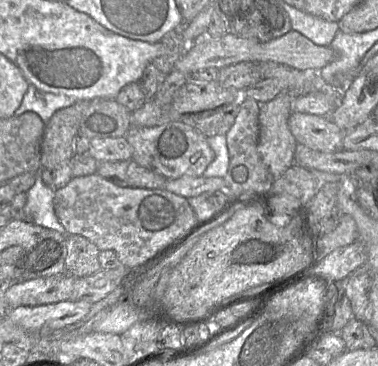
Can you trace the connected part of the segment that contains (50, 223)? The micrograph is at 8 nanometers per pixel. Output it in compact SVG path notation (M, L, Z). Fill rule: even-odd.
M40 167L36 172L34 185L26 192L27 200L21 212L21 217L36 225L67 235L66 229L60 223L54 211L55 190L46 186L42 180L41 171L43 169L44 167Z

